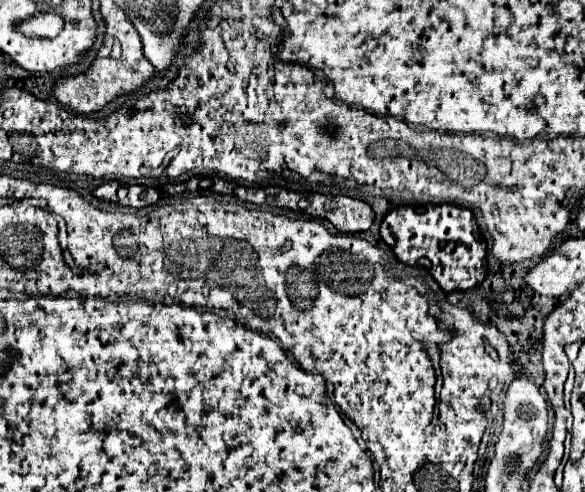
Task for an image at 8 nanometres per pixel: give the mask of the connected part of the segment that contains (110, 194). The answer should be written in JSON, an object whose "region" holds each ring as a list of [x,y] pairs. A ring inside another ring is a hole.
{"region":[[[112,179],[112,181],[106,181],[106,183],[102,183],[102,185],[98,185],[96,189],[94,189],[94,197],[100,197],[100,199],[108,199],[108,201],[120,201],[118,199],[118,185],[120,185],[120,181],[116,181],[116,179]]]}

